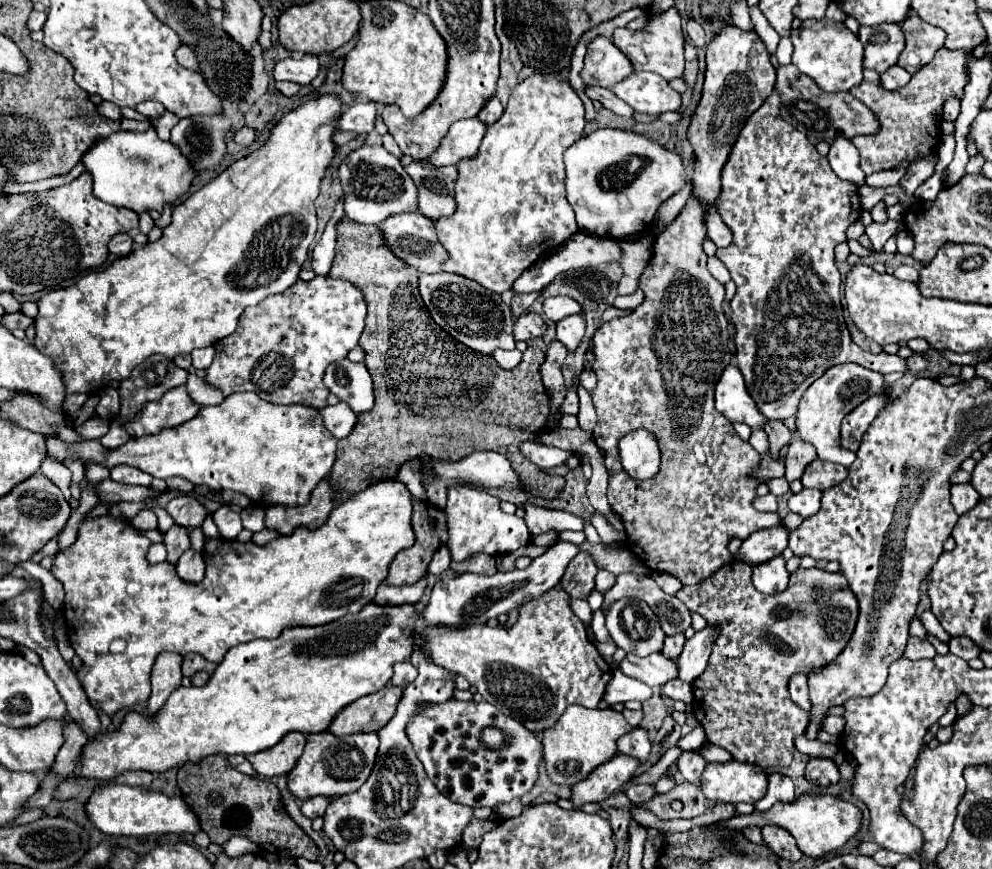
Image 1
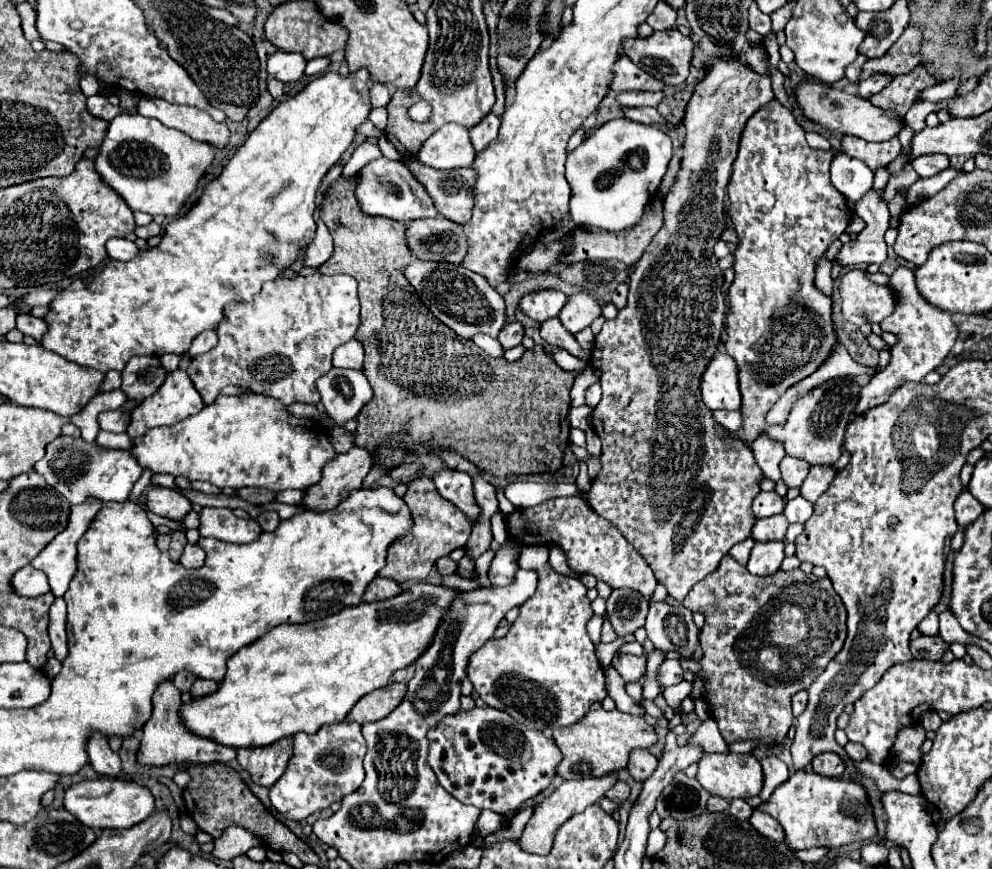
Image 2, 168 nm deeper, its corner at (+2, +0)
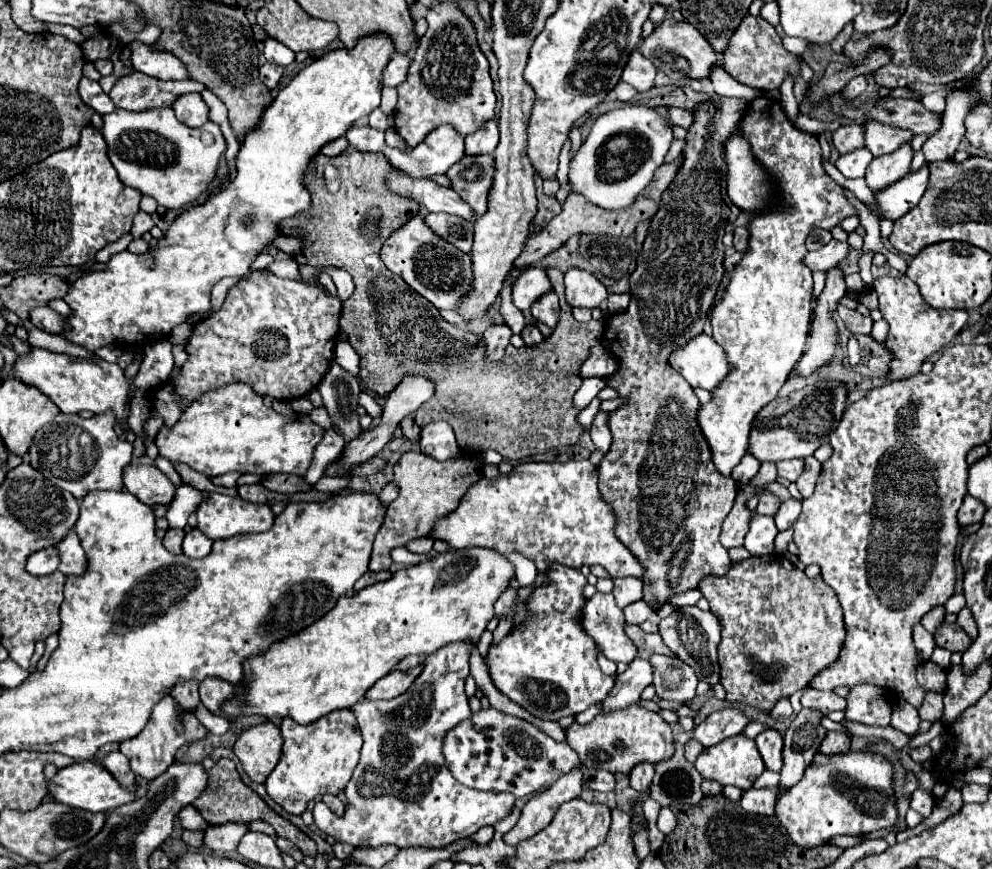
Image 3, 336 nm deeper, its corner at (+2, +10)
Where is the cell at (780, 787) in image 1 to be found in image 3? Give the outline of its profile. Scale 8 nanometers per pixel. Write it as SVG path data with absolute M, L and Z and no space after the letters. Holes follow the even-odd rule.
M763 730L757 738L757 748L763 756L765 768L771 772L781 772L783 768L783 738L775 730Z

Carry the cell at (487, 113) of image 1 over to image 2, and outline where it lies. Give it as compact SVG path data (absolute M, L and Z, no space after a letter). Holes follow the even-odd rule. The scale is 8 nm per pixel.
M487 114L477 126L469 128L469 138L471 138L471 144L475 148L475 152L481 152L485 150L495 138L497 138L497 132L499 132L499 118L493 116L493 114Z

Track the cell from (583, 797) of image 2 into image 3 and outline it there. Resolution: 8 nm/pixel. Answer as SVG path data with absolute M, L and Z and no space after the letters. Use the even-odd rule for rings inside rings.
M571 770L565 776L561 776L553 786L547 790L535 794L521 810L521 818L513 830L509 830L503 840L509 846L517 846L517 842L523 842L527 838L533 838L545 826L551 824L557 808L573 798L579 798L583 790L583 772Z

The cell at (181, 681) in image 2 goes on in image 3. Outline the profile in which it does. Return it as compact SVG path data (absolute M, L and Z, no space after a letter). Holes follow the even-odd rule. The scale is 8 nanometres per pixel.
M183 680L177 682L175 688L171 690L173 698L177 698L177 702L189 710L195 710L197 702L199 702L199 692L197 692L197 680Z

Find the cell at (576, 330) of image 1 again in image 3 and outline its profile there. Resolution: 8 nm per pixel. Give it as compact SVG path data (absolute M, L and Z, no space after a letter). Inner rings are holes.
M571 268L565 272L565 296L571 308L597 308L607 300L609 292L593 274Z

